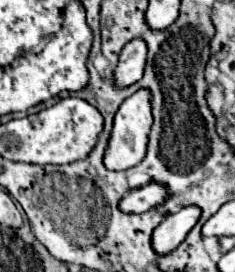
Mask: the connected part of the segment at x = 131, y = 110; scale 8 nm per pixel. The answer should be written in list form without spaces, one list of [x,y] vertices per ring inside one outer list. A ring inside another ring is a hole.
[[[140,89],[134,95],[130,95],[128,99],[124,99],[124,103],[120,105],[120,109],[114,115],[114,125],[112,125],[112,131],[110,131],[108,149],[104,153],[104,165],[110,171],[126,171],[126,169],[138,165],[146,155],[150,127],[152,127],[150,95],[148,95],[148,91]]]

